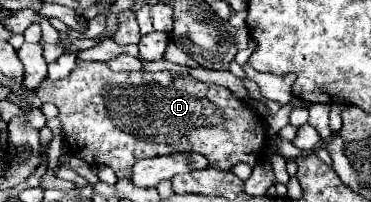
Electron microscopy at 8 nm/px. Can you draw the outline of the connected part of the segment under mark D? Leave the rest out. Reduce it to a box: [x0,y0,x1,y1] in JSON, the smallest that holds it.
[36,59,264,179]

